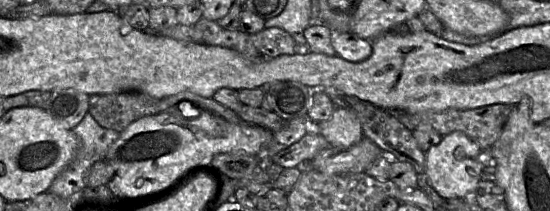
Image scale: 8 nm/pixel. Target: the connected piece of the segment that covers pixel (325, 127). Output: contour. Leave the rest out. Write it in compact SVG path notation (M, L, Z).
M337 106L328 120L314 124L314 130L326 139L329 146L349 147L363 138L360 122L348 107Z

